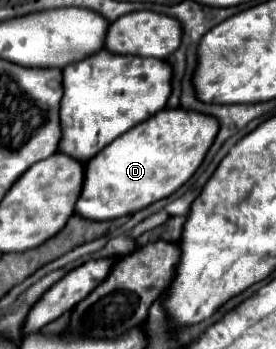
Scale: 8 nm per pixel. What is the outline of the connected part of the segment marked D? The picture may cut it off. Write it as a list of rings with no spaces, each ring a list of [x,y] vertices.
[[[163,109],[135,125],[85,165],[85,181],[75,213],[89,221],[111,221],[133,215],[175,193],[201,165],[219,123],[215,117],[187,109]]]

